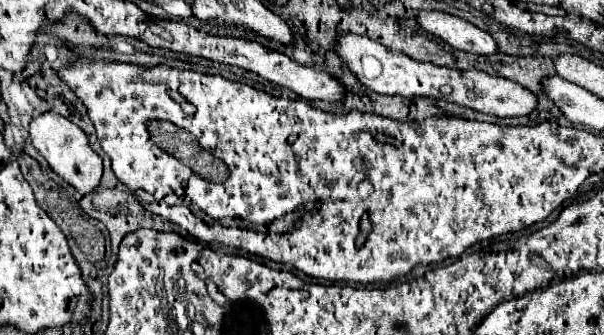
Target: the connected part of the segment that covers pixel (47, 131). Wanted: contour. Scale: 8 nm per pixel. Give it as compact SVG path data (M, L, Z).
M45 112L37 118L31 120L29 124L29 134L31 134L31 142L33 146L39 150L39 154L49 162L49 166L63 178L67 180L71 186L75 186L81 194L93 192L99 182L101 182L101 174L103 174L103 162L101 158L91 150L89 140L85 136L85 132L73 124L71 120L55 114L55 112Z

